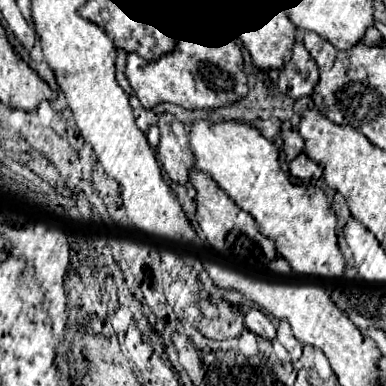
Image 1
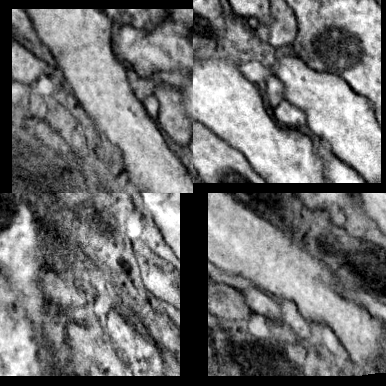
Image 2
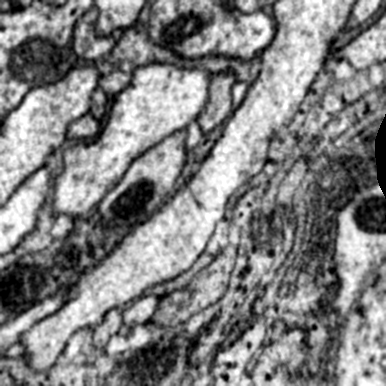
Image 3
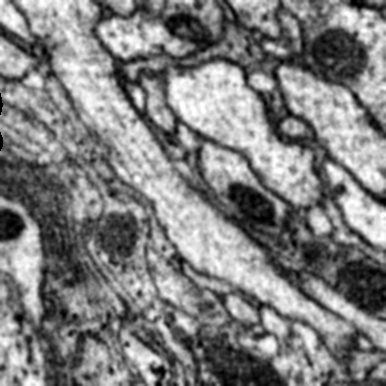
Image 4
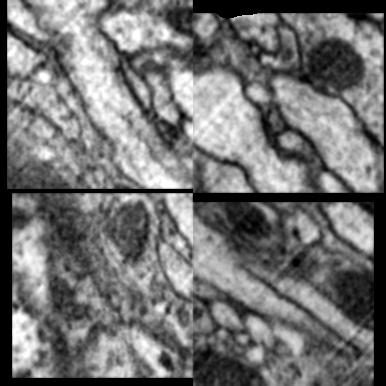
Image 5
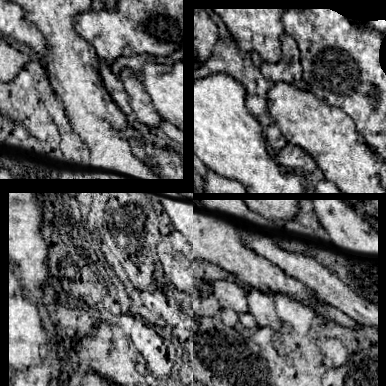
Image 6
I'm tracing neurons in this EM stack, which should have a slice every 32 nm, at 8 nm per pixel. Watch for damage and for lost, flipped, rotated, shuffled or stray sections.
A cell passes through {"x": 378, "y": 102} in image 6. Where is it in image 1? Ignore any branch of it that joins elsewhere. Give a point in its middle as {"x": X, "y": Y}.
{"x": 384, "y": 97}

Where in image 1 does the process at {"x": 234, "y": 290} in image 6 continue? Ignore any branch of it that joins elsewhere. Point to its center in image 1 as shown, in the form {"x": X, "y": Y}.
{"x": 255, "y": 321}

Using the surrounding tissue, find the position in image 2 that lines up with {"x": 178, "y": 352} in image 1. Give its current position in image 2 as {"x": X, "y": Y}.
{"x": 161, "y": 330}

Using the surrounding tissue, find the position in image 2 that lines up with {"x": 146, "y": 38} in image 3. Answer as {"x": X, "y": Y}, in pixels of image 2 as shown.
{"x": 223, "y": 29}

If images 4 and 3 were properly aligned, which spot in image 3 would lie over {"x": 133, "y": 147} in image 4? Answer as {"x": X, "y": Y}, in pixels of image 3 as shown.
{"x": 245, "y": 143}

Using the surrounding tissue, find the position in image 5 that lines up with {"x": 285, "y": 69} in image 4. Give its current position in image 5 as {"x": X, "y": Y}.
{"x": 283, "y": 81}

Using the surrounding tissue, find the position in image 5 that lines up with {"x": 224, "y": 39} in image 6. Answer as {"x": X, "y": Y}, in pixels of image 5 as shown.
{"x": 223, "y": 29}

